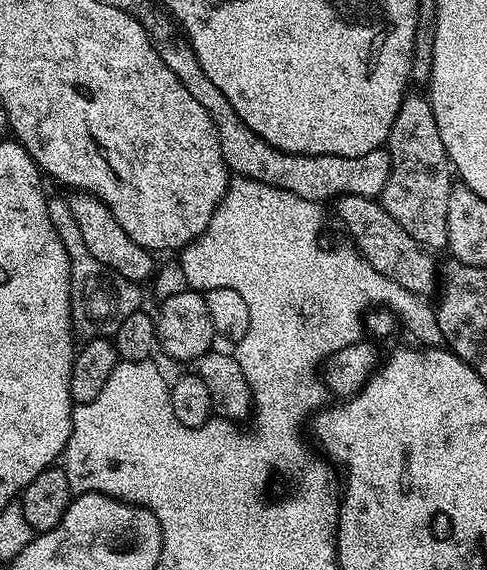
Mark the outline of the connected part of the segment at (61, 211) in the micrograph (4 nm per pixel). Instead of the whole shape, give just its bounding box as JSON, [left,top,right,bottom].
[48,195,141,340]

